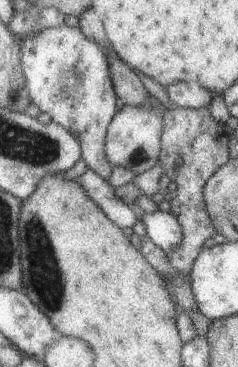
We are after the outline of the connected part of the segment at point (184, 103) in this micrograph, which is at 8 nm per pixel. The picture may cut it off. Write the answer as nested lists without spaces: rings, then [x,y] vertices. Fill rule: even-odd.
[[[184,81],[174,82],[174,84],[170,84],[165,89],[173,104],[194,110],[209,108],[215,97],[215,93],[206,90],[204,86]]]

